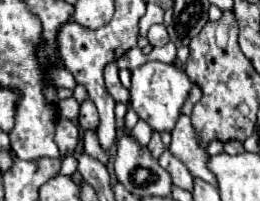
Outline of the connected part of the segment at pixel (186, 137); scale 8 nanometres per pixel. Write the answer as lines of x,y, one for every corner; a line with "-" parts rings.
185,114
179,116
179,120
177,120
171,136
173,136
173,140
171,140
169,150
187,166
187,170
193,176
197,176
197,178
201,178
205,182
217,184
215,178
213,178
213,174
205,166
207,154
205,154
205,148
199,146
197,138
193,134
193,126
191,126
191,118
189,116
185,116

